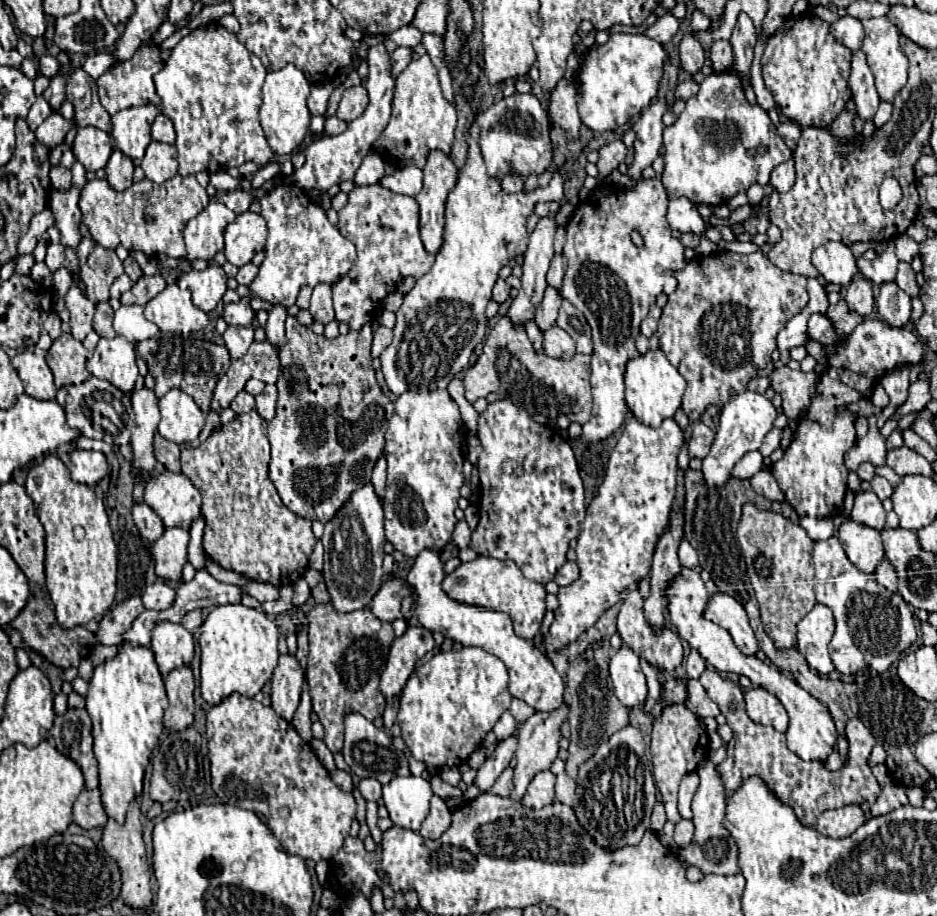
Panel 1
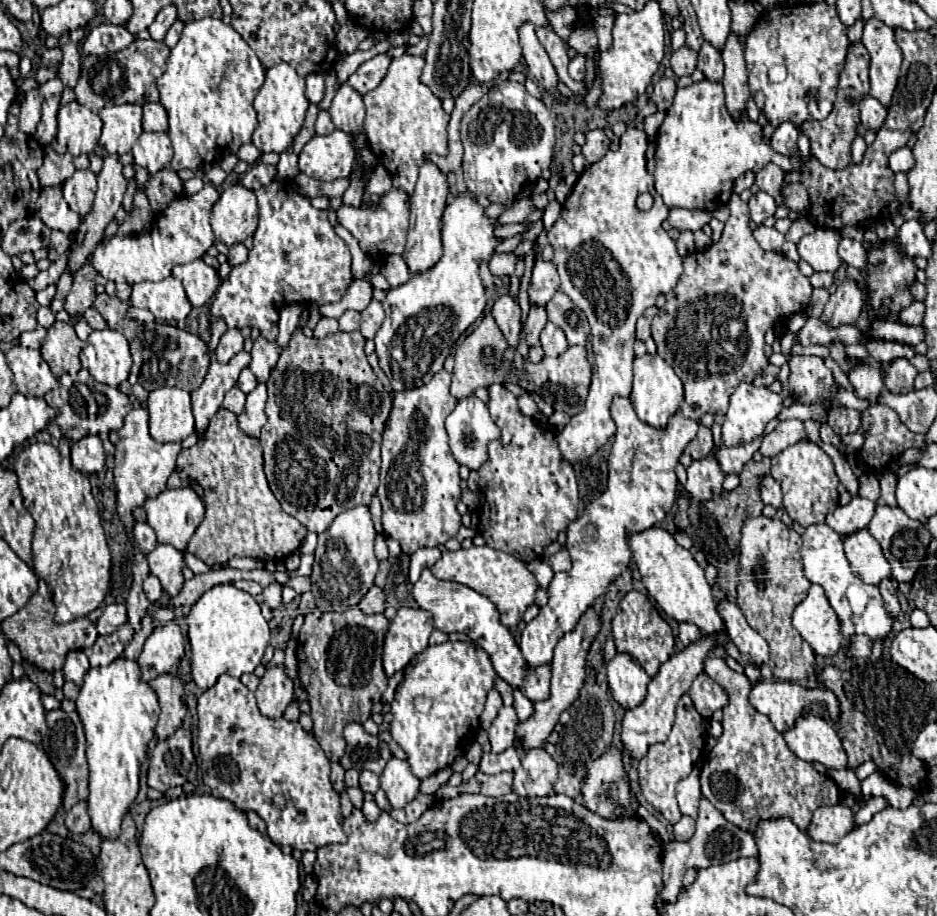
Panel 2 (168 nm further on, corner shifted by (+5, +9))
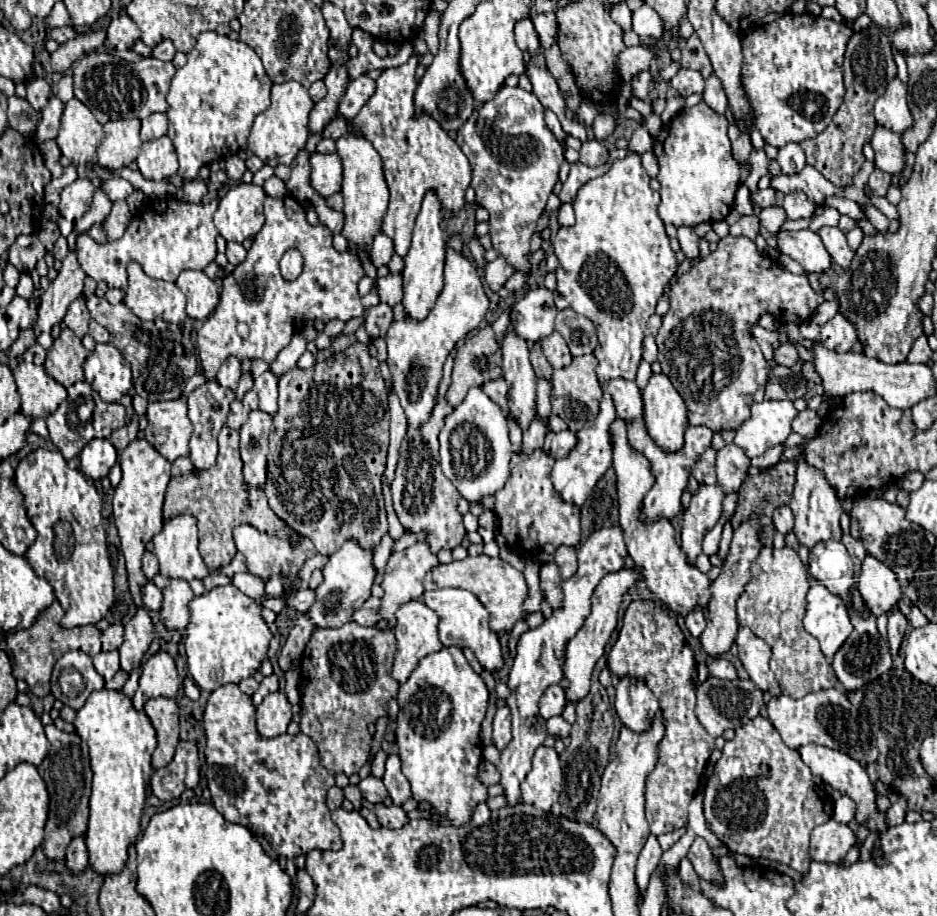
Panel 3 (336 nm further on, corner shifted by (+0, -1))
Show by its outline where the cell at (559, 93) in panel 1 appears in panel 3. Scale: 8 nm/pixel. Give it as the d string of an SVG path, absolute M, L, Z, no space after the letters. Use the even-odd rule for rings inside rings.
M530 18L518 20L514 26L514 34L516 34L516 44L522 50L528 50L530 54L534 54L540 48L540 40L538 40L538 34L536 34Z

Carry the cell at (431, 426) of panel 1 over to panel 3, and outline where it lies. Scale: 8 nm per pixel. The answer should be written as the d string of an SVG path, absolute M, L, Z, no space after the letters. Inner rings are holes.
M448 358L448 362L444 364L444 380L440 384L438 402L432 410L432 416L420 428L408 428L402 440L402 448L400 448L400 462L398 462L396 478L392 482L392 502L398 514L398 520L402 522L406 532L428 530L430 534L426 536L426 542L430 544L432 552L438 552L442 548L452 550L460 546L462 538L466 536L462 514L458 514L456 510L460 494L452 486L452 482L442 474L440 456L438 456L438 432L444 426L444 418L452 412L452 408L446 404L446 398L444 398L450 386L450 374L452 374L452 362Z

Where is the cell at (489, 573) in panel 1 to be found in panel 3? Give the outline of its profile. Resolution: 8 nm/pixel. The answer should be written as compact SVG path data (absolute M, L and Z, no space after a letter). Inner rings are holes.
M480 554L480 556L466 556L464 560L454 560L450 564L438 564L424 576L424 588L426 590L436 590L436 588L470 590L490 612L490 628L496 634L508 634L512 626L524 618L522 602L528 596L524 574L500 558L490 558L486 554Z

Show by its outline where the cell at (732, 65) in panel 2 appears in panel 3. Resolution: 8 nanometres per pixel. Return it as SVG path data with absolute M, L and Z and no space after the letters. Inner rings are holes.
M730 124L728 128L728 138L732 142L732 154L736 162L748 162L750 152L752 152L752 142L748 138L748 134L740 132L738 124Z

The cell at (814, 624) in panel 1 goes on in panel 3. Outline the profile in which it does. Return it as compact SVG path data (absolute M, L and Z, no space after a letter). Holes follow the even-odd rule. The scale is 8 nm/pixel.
M814 584L806 594L804 628L818 638L824 656L832 660L852 632L846 602L838 594L832 594L826 586Z

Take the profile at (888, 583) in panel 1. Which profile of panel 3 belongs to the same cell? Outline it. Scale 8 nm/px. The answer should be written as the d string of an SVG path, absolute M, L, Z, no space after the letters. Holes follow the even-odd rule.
M892 610L890 618L888 618L888 644L890 644L892 656L896 656L900 650L906 626L908 626L908 622L906 622L904 614L900 610Z

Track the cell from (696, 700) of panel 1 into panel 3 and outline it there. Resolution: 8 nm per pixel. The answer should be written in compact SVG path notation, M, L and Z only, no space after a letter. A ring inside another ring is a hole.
M708 676L706 682L696 686L696 694L698 694L696 716L712 738L722 736L722 732L728 728L736 730L738 726L744 726L748 720L754 720L764 704L762 702L764 692L758 690L752 680L722 680Z

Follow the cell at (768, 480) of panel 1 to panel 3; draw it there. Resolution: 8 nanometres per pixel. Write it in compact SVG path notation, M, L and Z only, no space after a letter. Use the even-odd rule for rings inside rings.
M780 506L774 510L772 514L772 520L774 520L774 526L780 534L788 534L792 532L792 526L794 526L794 516L792 516L792 510L788 506Z

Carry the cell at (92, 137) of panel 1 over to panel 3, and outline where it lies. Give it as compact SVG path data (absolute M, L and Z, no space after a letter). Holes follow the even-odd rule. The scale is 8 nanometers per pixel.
M78 98L66 102L56 144L60 152L72 160L72 164L86 164L94 156L102 136L102 124L96 122L88 106L84 106Z

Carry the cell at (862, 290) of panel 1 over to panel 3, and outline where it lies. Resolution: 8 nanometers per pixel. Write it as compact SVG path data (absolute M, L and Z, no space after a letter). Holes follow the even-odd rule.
M836 314L830 322L822 326L822 336L820 342L834 352L850 352L852 346L856 344L856 328L842 316Z

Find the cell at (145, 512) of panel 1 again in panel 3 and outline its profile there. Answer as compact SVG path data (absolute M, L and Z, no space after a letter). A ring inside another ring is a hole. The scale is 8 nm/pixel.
M144 552L142 556L142 572L148 580L154 578L154 574L158 574L158 560L154 558L152 552Z

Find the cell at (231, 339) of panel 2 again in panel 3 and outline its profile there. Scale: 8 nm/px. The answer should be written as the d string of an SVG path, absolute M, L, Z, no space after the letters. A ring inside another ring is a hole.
M228 358L218 374L216 374L216 382L224 388L230 388L230 390L236 390L238 386L238 380L240 380L240 360L238 358Z

